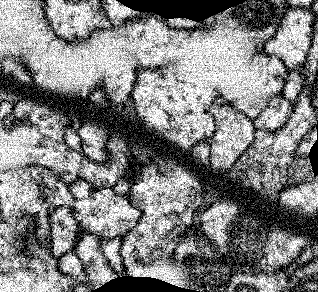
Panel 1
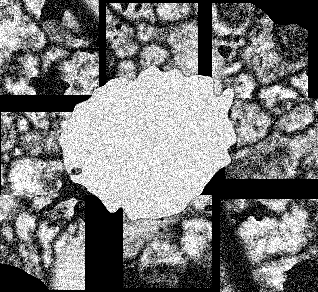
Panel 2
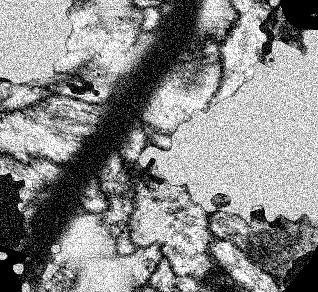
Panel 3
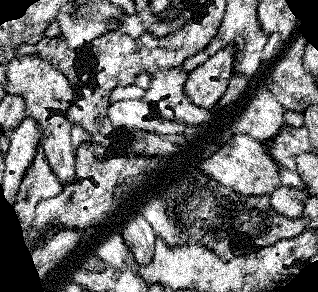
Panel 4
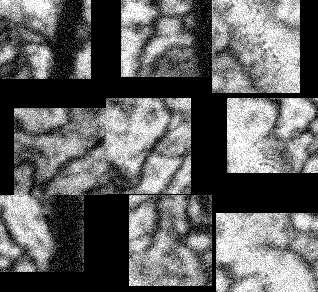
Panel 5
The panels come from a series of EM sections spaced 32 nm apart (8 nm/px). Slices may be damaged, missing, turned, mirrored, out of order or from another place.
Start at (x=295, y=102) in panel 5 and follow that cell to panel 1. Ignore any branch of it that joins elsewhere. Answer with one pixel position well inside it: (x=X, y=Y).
(x=120, y=71)

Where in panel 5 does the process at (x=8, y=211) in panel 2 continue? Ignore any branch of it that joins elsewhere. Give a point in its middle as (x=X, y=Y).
(x=245, y=290)

